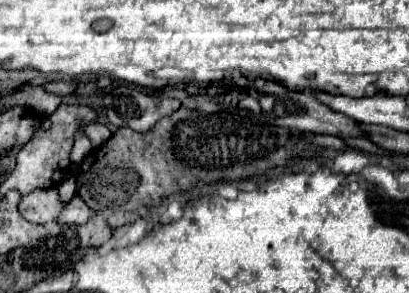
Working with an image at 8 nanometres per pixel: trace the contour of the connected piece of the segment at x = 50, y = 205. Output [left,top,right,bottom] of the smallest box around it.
[20,187,64,223]

